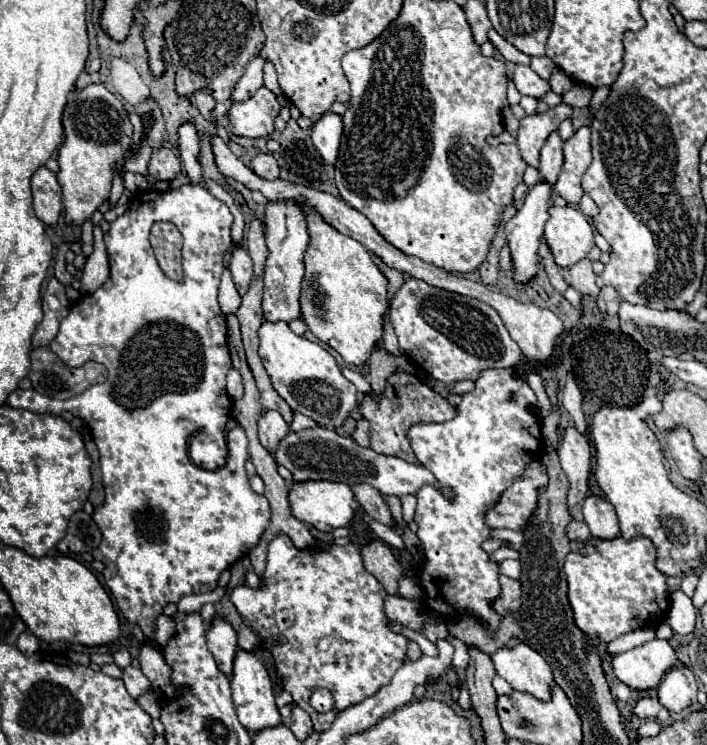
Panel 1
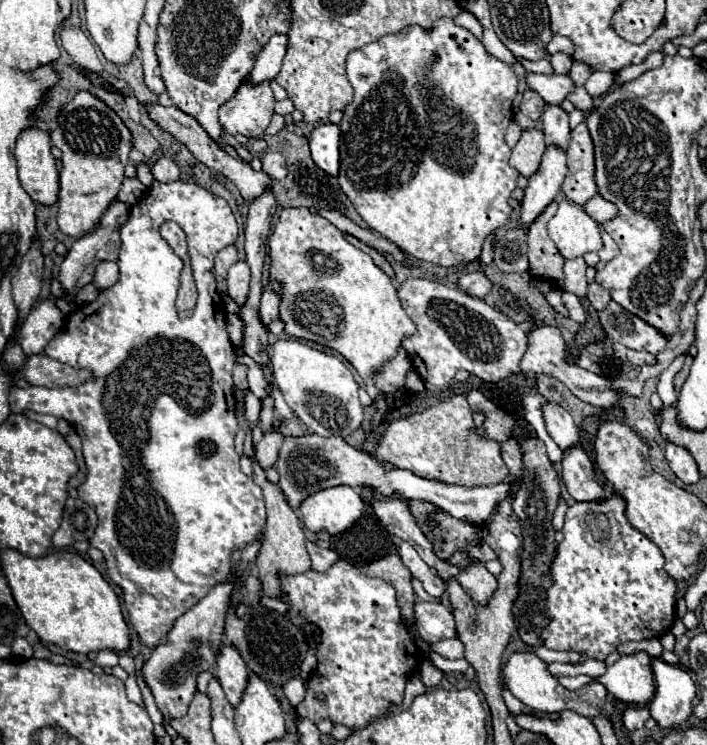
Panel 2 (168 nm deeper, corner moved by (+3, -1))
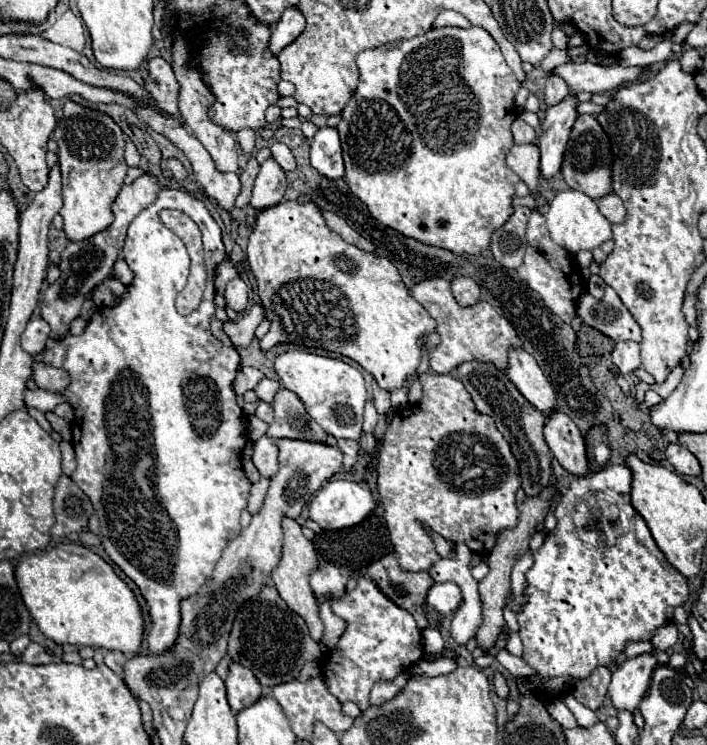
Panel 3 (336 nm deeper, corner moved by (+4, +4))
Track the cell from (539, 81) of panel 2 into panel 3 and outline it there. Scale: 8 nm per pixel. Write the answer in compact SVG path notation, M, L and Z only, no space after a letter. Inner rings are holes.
M563 63L553 69L553 75L561 77L571 91L609 93L619 89L627 81L635 81L641 75L641 67L601 67L597 63Z

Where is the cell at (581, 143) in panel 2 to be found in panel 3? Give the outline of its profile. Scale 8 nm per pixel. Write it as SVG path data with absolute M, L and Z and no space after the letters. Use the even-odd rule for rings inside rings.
M579 115L575 119L561 173L571 189L581 191L591 199L599 199L611 193L611 155L607 153L607 135L597 123L595 115Z

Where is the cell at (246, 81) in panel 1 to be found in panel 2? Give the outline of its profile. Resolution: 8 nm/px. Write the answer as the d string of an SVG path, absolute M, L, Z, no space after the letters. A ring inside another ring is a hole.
M276 34L270 38L270 42L264 46L264 50L260 52L252 72L250 72L250 84L260 84L264 80L274 80L276 74L280 72L282 66L282 58L286 54L286 46L288 46L288 36L286 34Z

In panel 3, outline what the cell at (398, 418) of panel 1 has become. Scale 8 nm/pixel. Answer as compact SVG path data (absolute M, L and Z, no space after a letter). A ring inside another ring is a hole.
M423 373L419 381L423 392L420 403L401 409L393 417L377 457L377 491L385 509L391 543L399 555L399 565L405 571L425 571L439 559L425 525L451 543L465 543L473 553L487 555L495 545L497 533L501 529L515 527L519 517L515 507L515 493L521 487L519 467L507 441L497 431L495 421L475 409L471 395L467 395L459 379Z

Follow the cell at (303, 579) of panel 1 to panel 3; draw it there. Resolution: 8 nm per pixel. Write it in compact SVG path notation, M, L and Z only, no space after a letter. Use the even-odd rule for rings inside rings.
M359 577L357 589L333 601L331 609L347 623L347 627L335 649L323 657L321 673L329 693L335 695L339 703L353 701L361 711L365 711L369 709L369 691L377 681L395 679L401 671L409 669L411 663L423 657L421 631L413 615L383 595L377 583L369 577Z

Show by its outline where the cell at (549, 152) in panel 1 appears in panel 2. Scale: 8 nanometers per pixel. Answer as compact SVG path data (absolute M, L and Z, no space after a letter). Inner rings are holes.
M548 106L542 114L542 130L546 136L546 144L556 144L566 148L570 142L570 126L568 126L568 112L562 106Z

